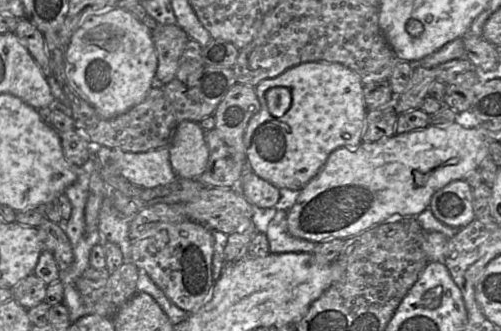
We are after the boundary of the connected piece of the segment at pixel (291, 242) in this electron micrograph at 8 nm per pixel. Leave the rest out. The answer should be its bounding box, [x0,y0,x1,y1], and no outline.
[266,209,316,254]

